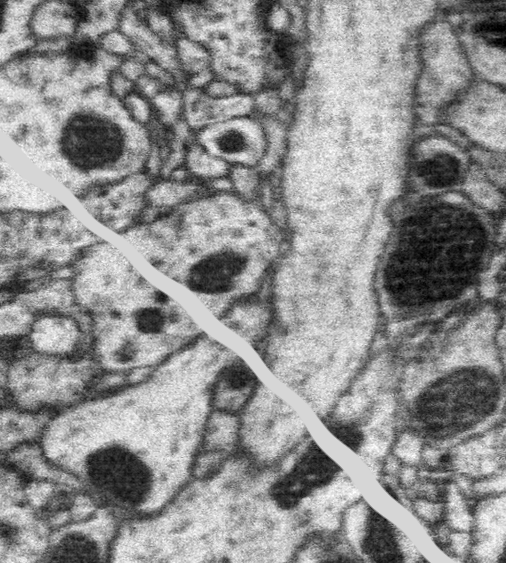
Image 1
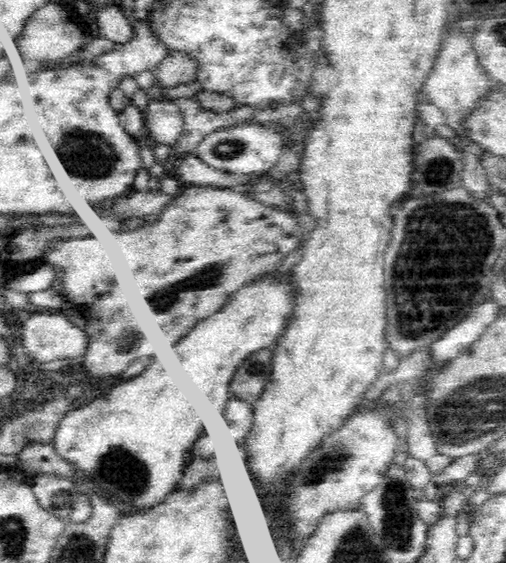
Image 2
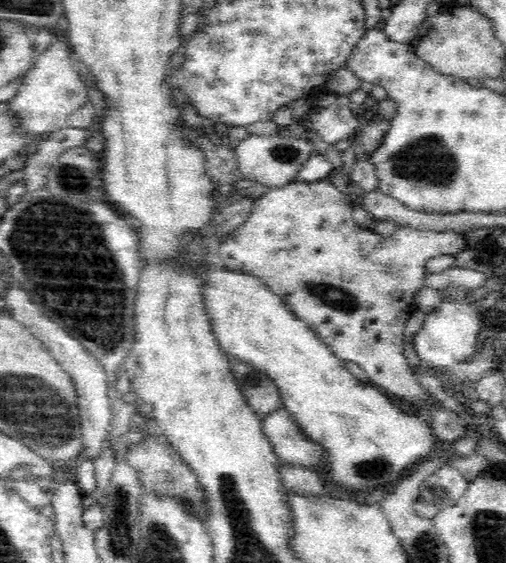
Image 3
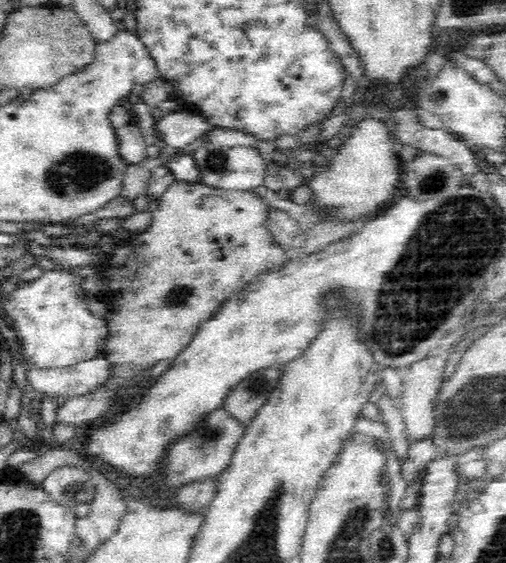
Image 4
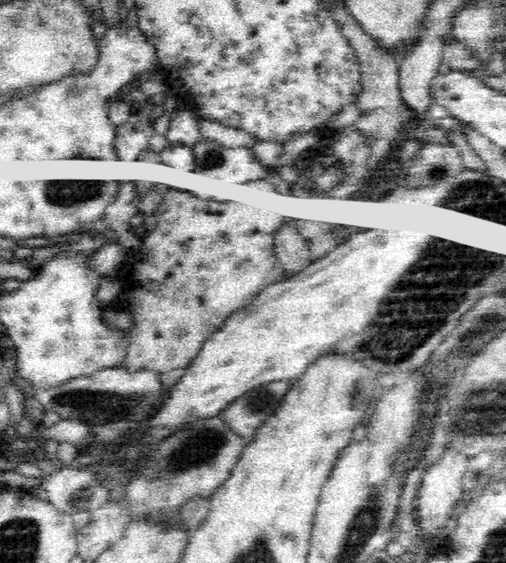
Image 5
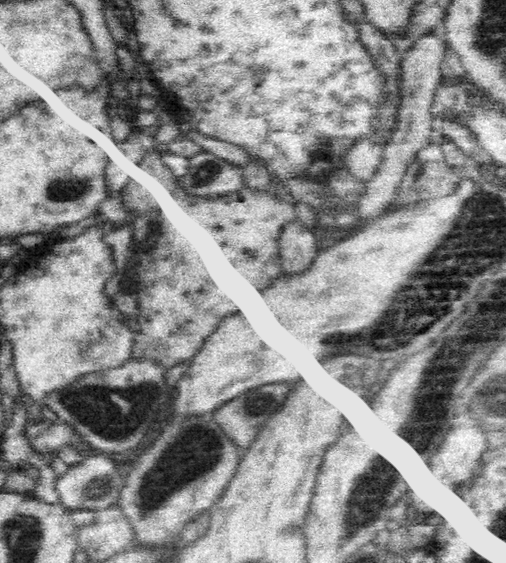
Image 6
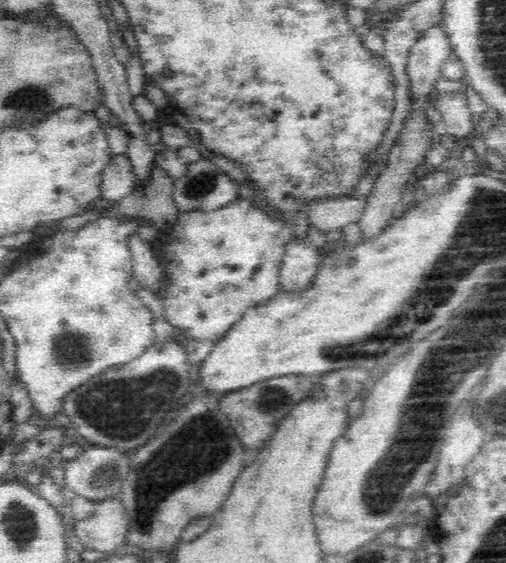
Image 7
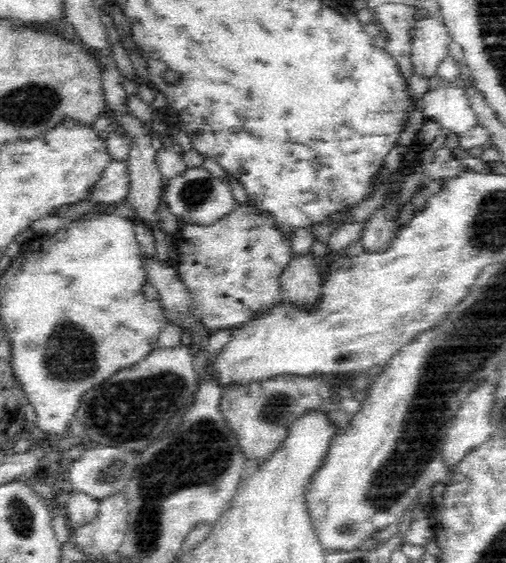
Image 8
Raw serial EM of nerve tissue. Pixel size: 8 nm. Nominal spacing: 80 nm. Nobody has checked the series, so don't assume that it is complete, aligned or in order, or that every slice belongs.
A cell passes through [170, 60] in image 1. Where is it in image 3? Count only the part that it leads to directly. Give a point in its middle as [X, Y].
[404, 17]

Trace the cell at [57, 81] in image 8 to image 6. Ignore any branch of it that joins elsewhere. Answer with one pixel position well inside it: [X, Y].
[28, 47]

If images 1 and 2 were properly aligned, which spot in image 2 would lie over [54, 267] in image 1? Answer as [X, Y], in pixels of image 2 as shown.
[46, 263]

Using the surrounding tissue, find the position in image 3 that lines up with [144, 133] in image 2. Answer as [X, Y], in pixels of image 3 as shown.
[362, 130]

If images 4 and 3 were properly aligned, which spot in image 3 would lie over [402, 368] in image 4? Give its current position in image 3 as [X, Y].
[103, 368]

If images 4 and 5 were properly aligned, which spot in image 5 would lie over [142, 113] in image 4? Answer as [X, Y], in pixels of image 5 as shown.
[144, 101]

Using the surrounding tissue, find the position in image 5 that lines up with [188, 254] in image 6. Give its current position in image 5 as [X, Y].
[199, 255]

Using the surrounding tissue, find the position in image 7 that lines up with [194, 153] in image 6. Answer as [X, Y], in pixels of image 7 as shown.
[195, 156]

